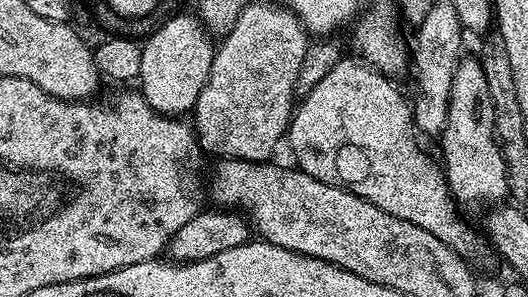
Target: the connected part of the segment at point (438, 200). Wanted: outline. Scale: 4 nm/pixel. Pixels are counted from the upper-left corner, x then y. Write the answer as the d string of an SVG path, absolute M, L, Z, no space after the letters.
M343 58L338 64L323 74L319 82L306 96L300 97L287 131L287 144L293 151L296 167L324 184L347 190L391 214L395 218L403 218L423 230L427 234L435 234L439 242L443 242L461 257L471 258L481 248L481 240L477 232L461 220L459 205L449 193L449 183L445 180L444 171L435 168L424 150L417 145L413 110L410 101L396 88L390 77L384 76L376 68L360 59Z

